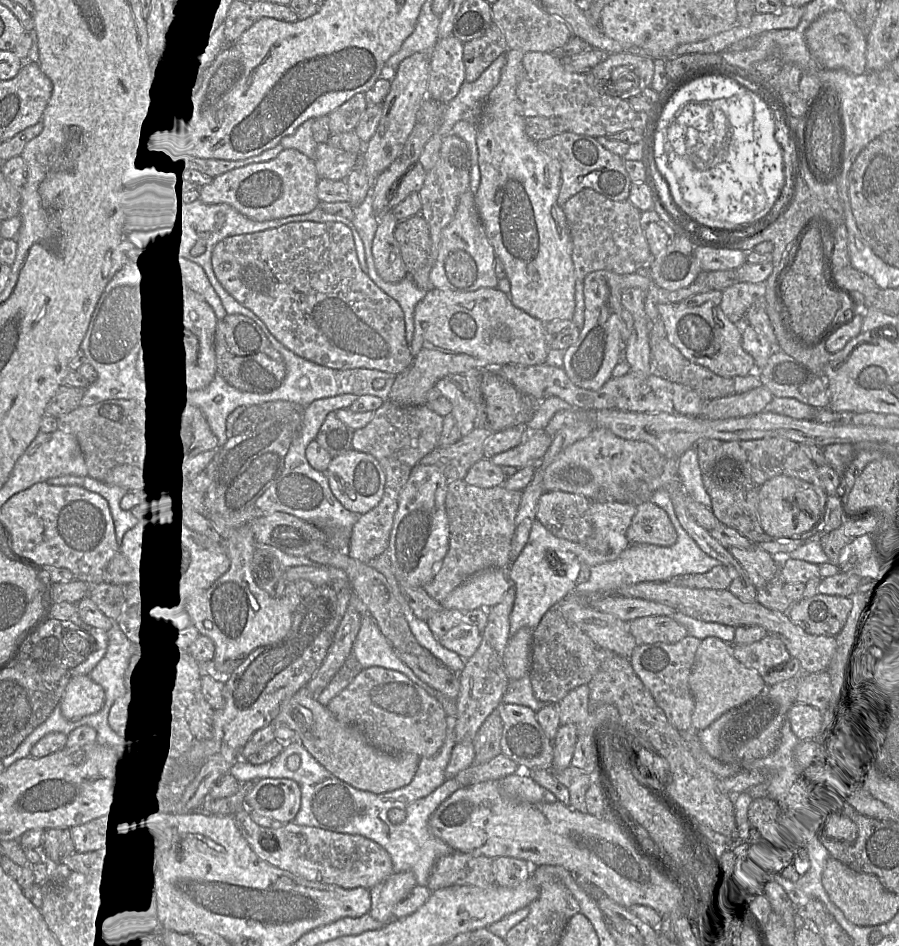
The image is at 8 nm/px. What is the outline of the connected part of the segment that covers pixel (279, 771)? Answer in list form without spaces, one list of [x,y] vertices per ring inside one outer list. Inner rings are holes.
[[[448,716],[446,737],[440,750],[431,757],[420,758],[415,775],[408,785],[382,794],[359,790],[336,778],[320,765],[299,741],[283,746],[283,750],[277,757],[261,765],[251,765],[246,760],[239,759],[228,773],[240,783],[258,782],[267,778],[285,778],[295,781],[301,790],[301,805],[292,823],[370,839],[390,855],[394,872],[412,872],[417,884],[426,886],[436,860],[454,851],[430,832],[428,822],[444,800],[464,787],[453,778],[446,779],[445,776],[446,766],[456,744],[455,725],[456,716]],[[291,755],[299,757],[299,767],[294,771],[286,766],[287,759]],[[393,808],[406,811],[402,823],[394,825],[388,820],[387,813]]]

